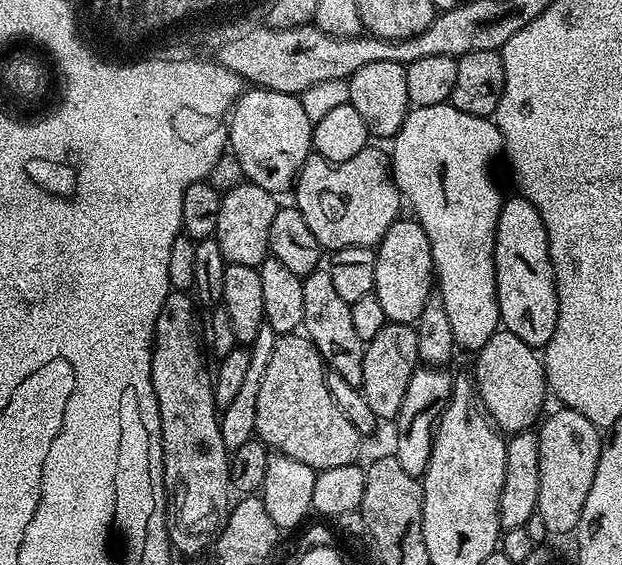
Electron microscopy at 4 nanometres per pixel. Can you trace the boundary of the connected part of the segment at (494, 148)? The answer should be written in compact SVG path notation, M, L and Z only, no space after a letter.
M449 101L441 105L411 107L389 147L391 174L395 176L399 194L406 202L407 199L411 202L414 218L425 229L425 237L429 237L435 266L433 279L445 303L453 337L460 348L463 346L470 353L478 353L485 341L501 327L495 288L495 234L505 195L499 192L491 176L491 166L495 158L503 154L503 138L494 121L473 113L461 113L461 109Z

